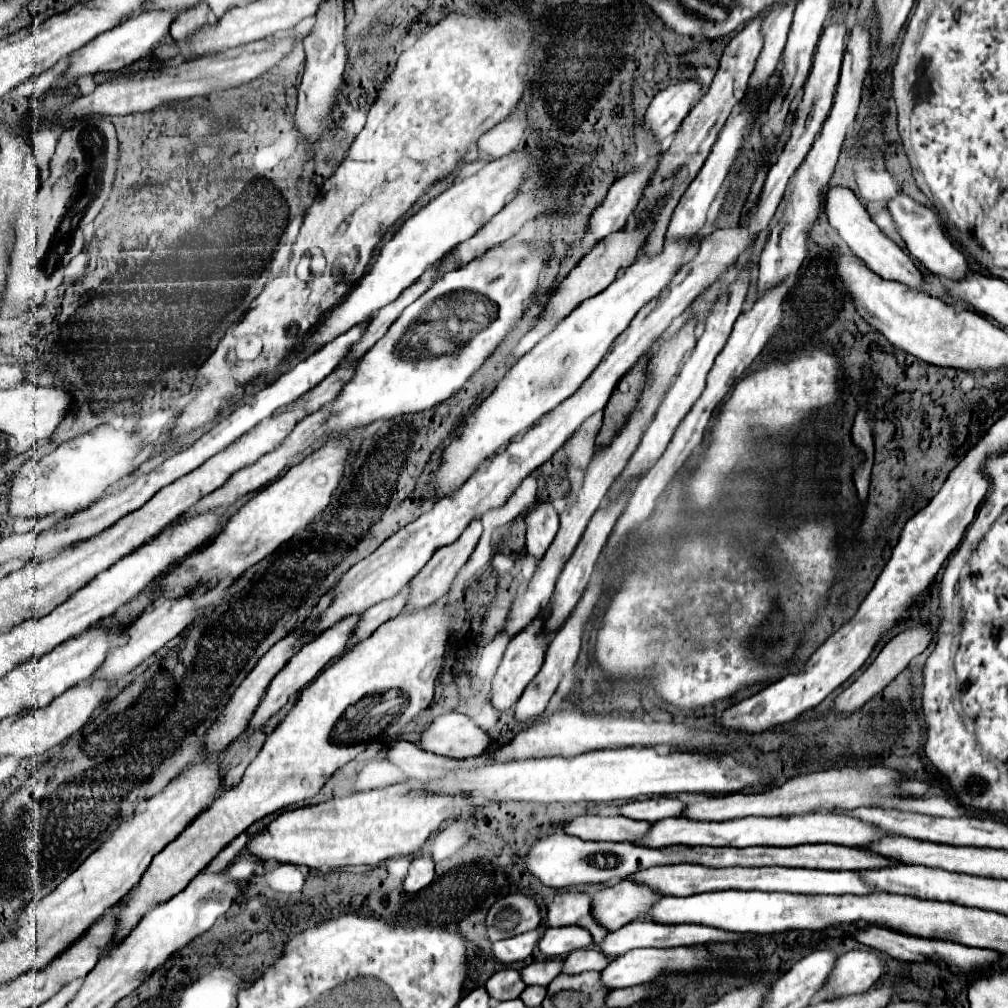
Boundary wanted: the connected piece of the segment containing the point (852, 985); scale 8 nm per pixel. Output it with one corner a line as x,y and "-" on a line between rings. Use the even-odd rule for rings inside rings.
855,949
841,955
831,971
831,979
827,979
827,985
823,985
825,999
831,1001
867,991
883,975
883,965
885,963
877,955
867,951

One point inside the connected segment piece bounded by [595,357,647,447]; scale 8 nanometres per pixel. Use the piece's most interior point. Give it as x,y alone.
623,402

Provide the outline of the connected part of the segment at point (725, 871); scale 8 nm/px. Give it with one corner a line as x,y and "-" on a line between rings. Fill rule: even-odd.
679,863
679,865
663,865
663,867
651,867
637,871
631,875
633,881
649,885
651,889
663,893
663,895
697,895
705,891
725,891
725,889
739,889
739,891
787,891
787,893
807,893
807,895
867,895
877,893
877,889
871,889
863,883
861,875
857,871
817,871
817,869
789,869
789,867
703,867
703,865
691,865
691,863

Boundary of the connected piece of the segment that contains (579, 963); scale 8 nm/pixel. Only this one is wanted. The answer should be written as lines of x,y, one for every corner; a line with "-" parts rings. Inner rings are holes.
577,949
575,953
571,953
565,959
563,973
577,975
583,971
601,971
609,965
609,961
611,961
611,957
603,957
603,953
599,953
599,949

